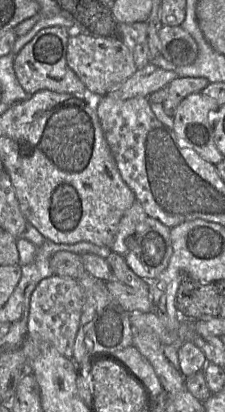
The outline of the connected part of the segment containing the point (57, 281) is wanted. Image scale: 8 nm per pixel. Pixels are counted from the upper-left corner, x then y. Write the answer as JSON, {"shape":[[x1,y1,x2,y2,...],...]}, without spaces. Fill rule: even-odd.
{"shape":[[52,275,41,280,30,297,28,337,46,341,59,353,71,359,83,306,83,295,77,280]]}

